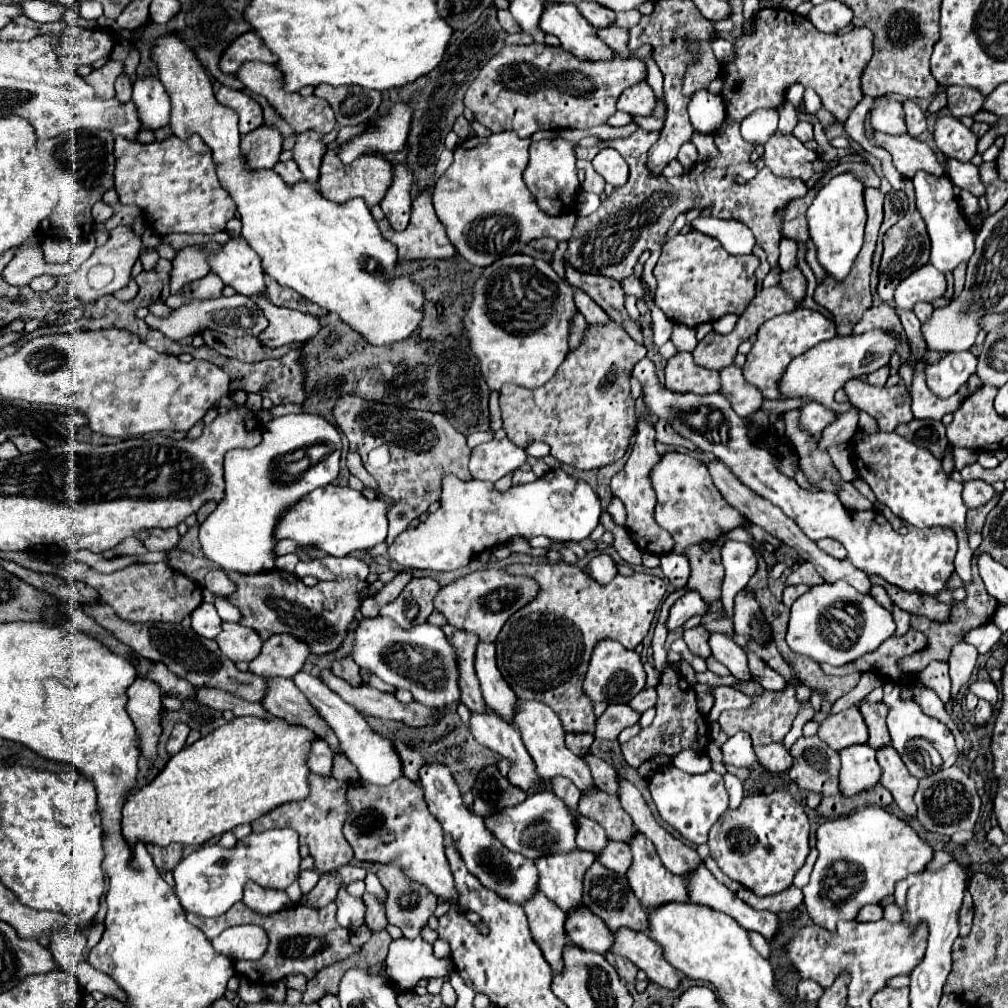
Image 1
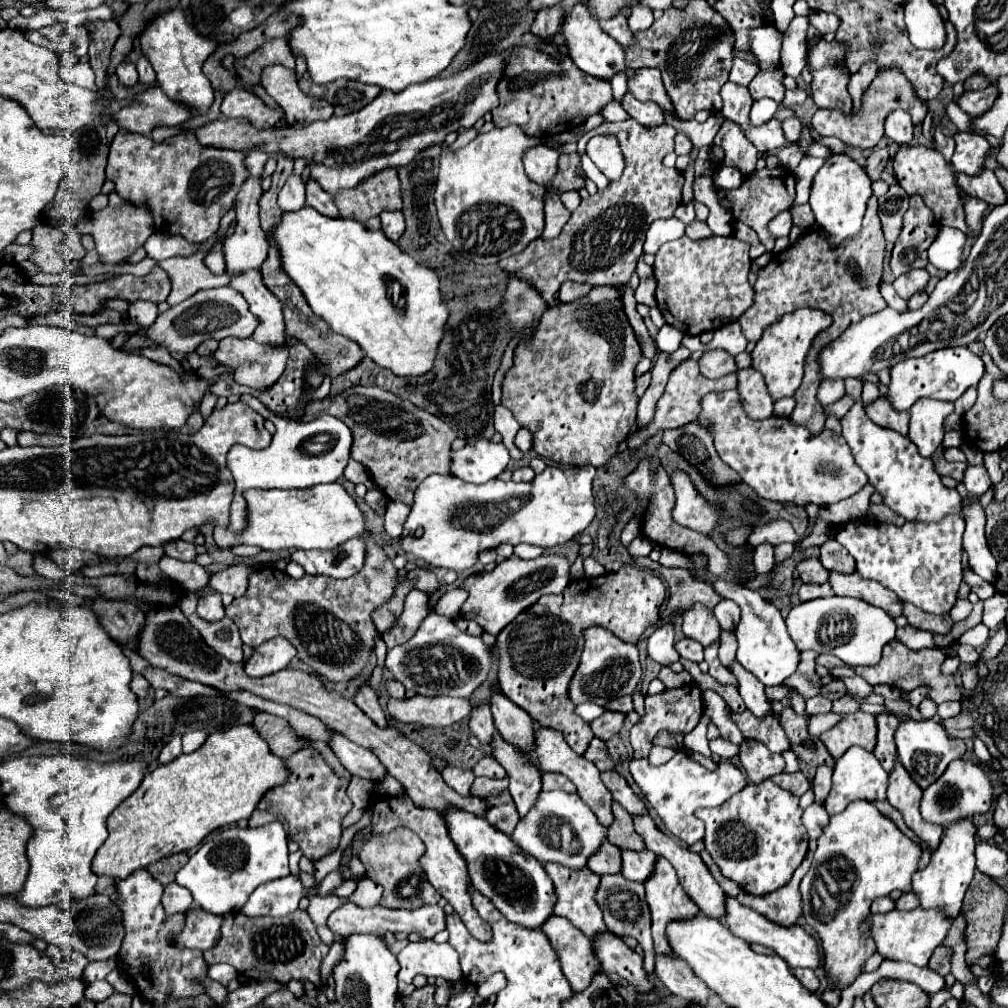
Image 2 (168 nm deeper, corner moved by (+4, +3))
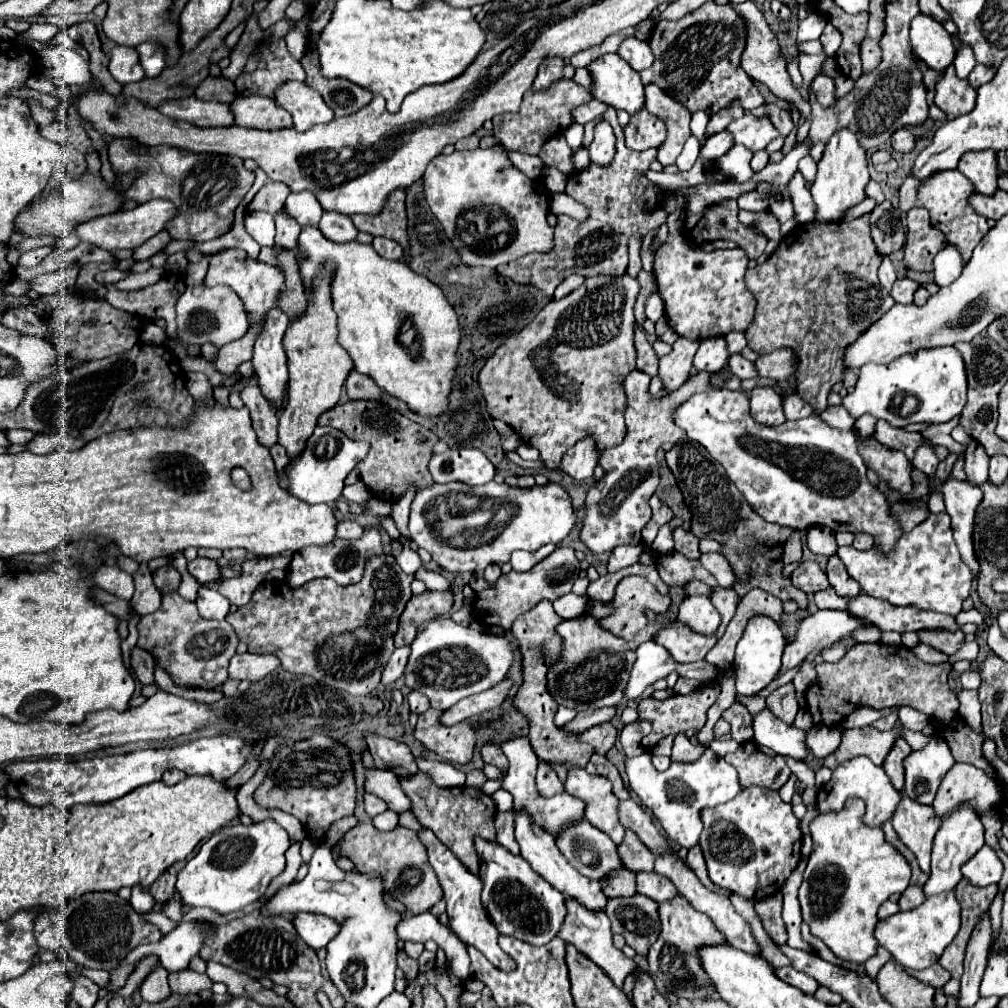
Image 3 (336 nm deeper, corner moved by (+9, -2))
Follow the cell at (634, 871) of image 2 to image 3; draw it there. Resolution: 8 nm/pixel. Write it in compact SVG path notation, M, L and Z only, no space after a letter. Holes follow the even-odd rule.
M639 872L637 874L637 892L643 896L649 896L655 902L667 902L673 900L679 892L677 888L671 884L671 880L667 880L665 876L657 874L657 872Z

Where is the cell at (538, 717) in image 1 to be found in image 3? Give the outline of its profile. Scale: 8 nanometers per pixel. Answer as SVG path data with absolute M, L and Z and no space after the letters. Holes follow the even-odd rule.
M569 768L569 778L565 784L565 790L573 796L585 800L587 820L605 832L615 844L621 844L625 838L625 826L619 824L617 818L617 806L619 800L611 792L611 782L603 776L587 774L583 768Z

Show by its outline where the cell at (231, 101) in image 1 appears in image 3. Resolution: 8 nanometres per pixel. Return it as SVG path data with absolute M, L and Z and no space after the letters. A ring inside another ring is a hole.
M259 94L237 96L231 104L231 112L235 114L237 126L257 128L257 130L279 130L293 128L291 114L275 104L273 98L265 98Z

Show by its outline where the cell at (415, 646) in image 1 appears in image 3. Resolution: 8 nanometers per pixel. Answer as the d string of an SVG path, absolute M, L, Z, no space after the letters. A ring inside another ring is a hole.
M437 618L437 620L431 620L427 624L427 628L423 632L419 632L419 636L411 644L409 664L405 668L405 684L413 690L423 692L431 700L431 708L445 712L447 708L457 704L461 698L467 698L471 694L483 692L483 690L499 684L507 676L507 672L513 664L515 650L517 650L517 646L511 640L507 640L505 636L491 634L489 630L473 630L467 626L459 626L451 618Z

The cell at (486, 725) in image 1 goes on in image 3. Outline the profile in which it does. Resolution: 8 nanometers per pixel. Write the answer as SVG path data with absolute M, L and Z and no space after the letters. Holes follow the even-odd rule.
M523 812L515 816L515 838L517 838L519 846L521 846L521 856L523 856L523 858L531 864L531 868L533 868L539 876L543 876L555 890L563 892L565 896L575 898L575 900L581 902L585 908L605 910L609 898L603 894L601 884L595 882L595 880L585 878L579 870L575 870L575 868L567 862L567 858L559 852L559 848L557 848L553 836L551 836L549 832L543 832L543 828L535 826L533 820L531 820L527 814L523 814Z

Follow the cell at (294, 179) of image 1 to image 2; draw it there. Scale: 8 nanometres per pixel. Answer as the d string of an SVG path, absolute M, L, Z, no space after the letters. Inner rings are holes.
M290 175L278 195L278 207L282 211L296 211L300 207L304 207L306 203L306 195L304 195L304 183L300 175Z

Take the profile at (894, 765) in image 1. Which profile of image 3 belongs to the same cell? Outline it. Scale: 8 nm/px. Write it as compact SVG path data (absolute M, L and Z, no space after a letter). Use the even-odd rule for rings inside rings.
M903 794L903 800L893 816L893 828L899 834L901 842L917 856L919 868L929 874L929 858L933 848L933 836L939 830L941 818L935 818L935 810L931 806L915 804Z

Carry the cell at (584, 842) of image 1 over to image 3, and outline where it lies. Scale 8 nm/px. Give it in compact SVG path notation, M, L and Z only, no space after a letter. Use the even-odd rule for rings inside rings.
M627 868L613 872L611 876L601 880L603 892L609 898L627 898L627 896L635 896L637 888L635 888L635 874Z

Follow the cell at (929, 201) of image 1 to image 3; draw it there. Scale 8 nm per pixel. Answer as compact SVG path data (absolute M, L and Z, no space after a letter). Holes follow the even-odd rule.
M947 244L937 256L935 256L935 270L933 270L933 282L937 286L949 286L963 270L961 254L955 246Z

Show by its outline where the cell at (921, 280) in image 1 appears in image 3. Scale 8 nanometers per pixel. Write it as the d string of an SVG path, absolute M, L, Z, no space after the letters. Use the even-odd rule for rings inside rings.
M903 278L903 280L895 280L893 288L891 288L891 296L895 298L895 302L899 304L911 304L913 302L913 292L919 288L917 282Z

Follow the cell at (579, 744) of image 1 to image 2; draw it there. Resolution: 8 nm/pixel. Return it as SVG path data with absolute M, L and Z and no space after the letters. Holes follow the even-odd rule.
M594 737L592 743L588 745L588 751L584 753L584 757L586 757L588 761L592 761L600 771L614 767L614 763L612 763L612 759L610 759L610 755L608 755L608 751L606 751L604 741L600 741L600 739L596 739L596 737Z

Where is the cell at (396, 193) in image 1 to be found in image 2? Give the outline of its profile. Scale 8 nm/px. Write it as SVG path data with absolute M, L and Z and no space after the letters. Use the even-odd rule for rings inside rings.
M382 211L380 219L384 235L392 241L398 241L400 235L404 233L404 215L400 211Z

